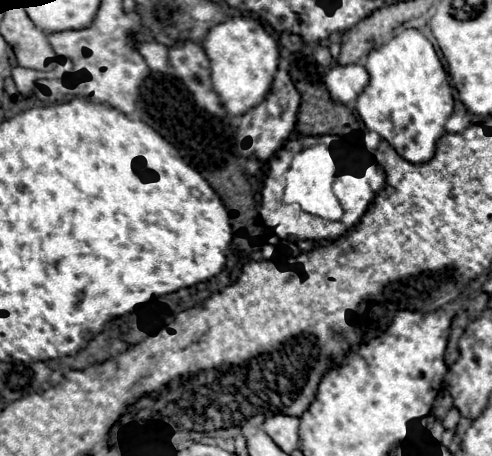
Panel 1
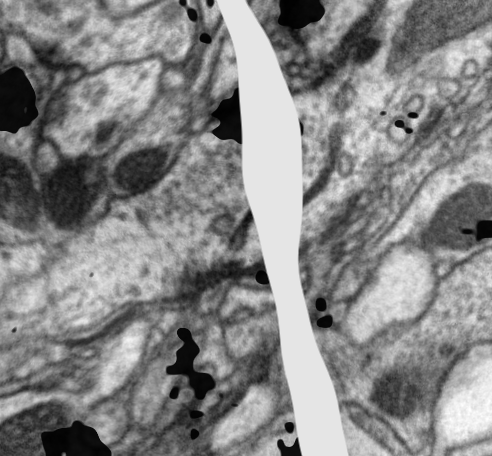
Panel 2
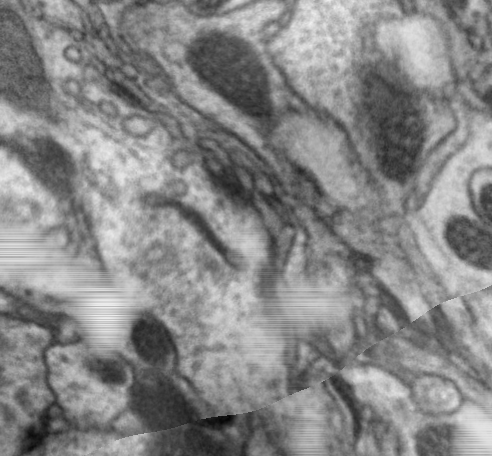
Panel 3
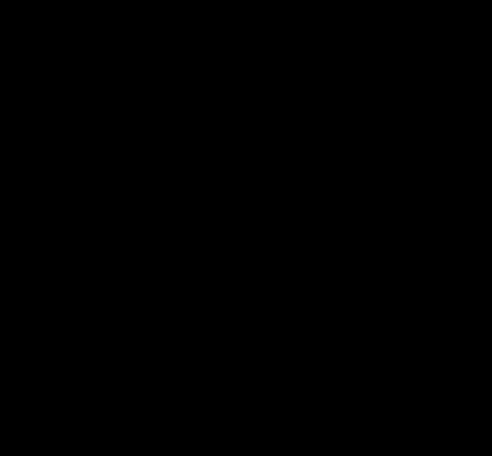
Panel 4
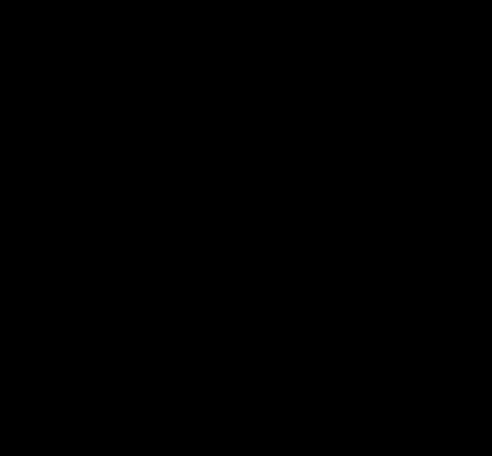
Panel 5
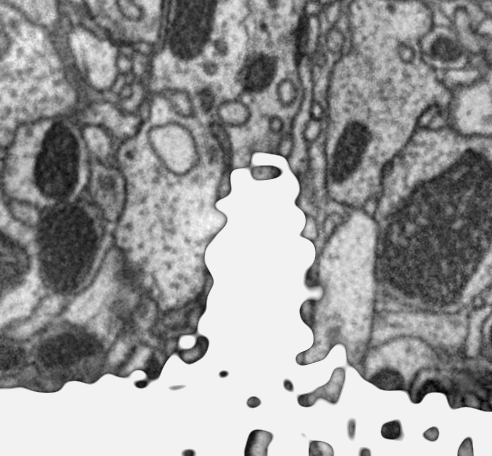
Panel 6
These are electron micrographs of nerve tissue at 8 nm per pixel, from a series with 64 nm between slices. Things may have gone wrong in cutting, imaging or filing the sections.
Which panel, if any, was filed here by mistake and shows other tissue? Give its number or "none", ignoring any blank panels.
1

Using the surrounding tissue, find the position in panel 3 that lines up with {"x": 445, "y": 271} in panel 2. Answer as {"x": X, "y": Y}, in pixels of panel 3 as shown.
{"x": 294, "y": 96}

